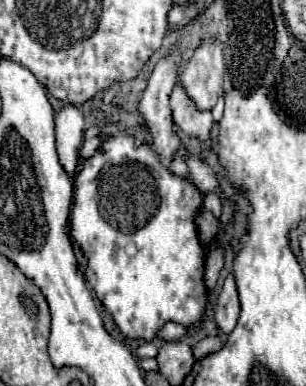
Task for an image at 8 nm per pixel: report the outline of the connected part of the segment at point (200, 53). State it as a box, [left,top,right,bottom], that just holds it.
[181,41,225,111]

